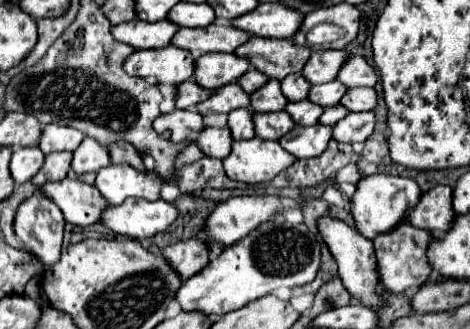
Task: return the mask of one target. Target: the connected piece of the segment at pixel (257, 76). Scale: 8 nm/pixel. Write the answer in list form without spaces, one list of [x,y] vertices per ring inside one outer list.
[[[251,69],[251,71],[247,71],[237,83],[239,83],[247,93],[253,93],[253,91],[257,91],[259,87],[263,87],[263,83],[267,83],[267,75],[263,75],[261,71]]]

